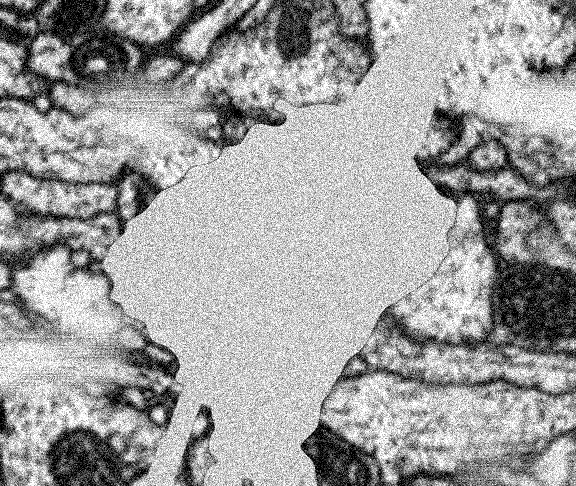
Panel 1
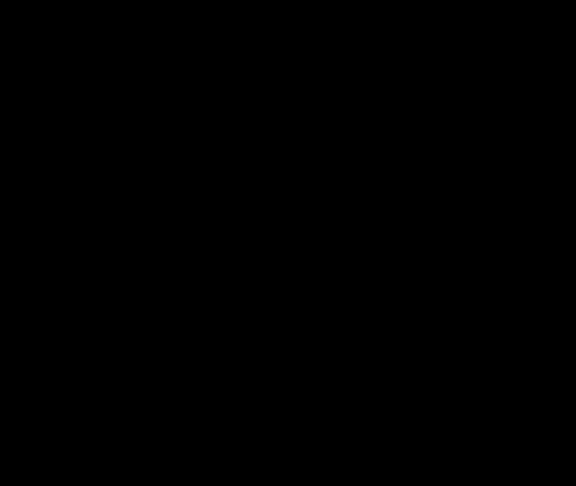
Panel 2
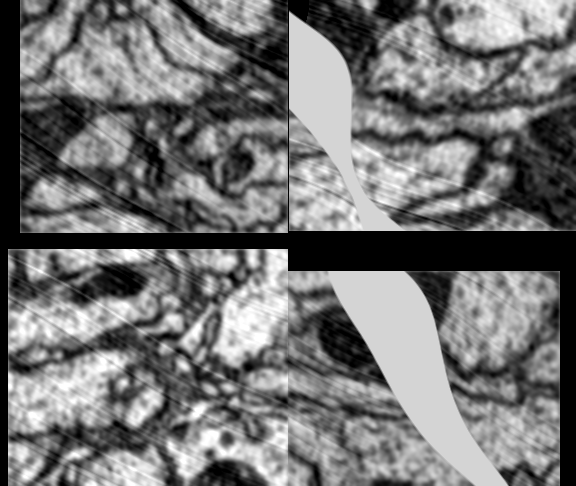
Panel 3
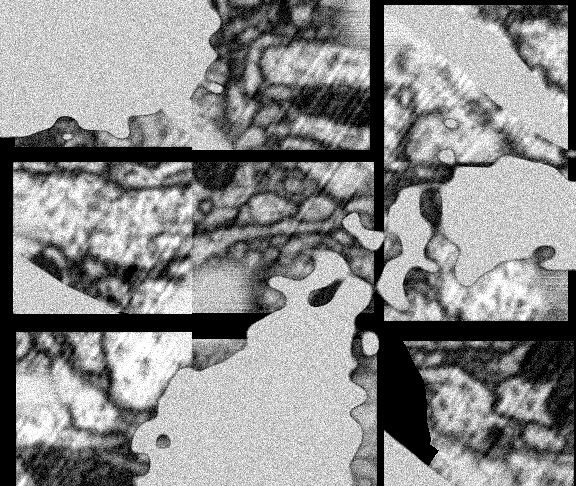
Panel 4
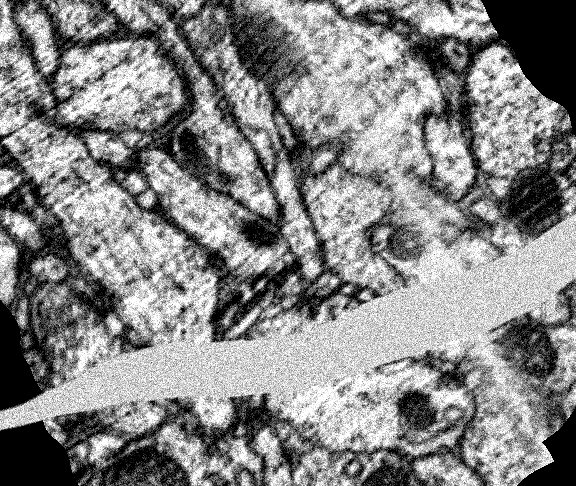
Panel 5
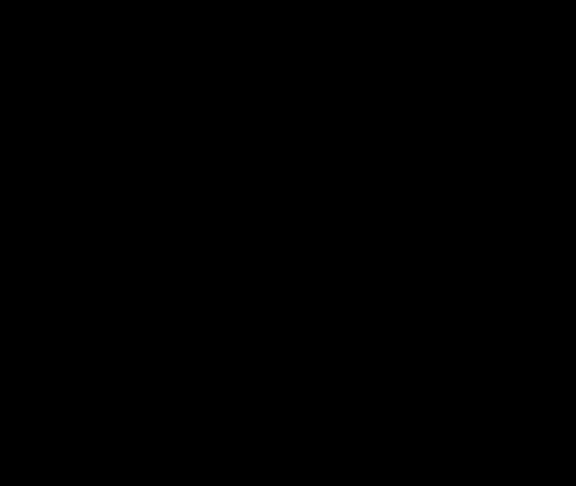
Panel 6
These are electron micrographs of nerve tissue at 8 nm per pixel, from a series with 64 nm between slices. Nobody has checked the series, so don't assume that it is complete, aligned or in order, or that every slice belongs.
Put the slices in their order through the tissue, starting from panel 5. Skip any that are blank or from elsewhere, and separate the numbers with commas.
5, 3, 4, 1

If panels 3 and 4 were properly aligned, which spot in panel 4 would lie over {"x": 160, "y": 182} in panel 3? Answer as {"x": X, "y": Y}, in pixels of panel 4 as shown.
{"x": 278, "y": 19}

